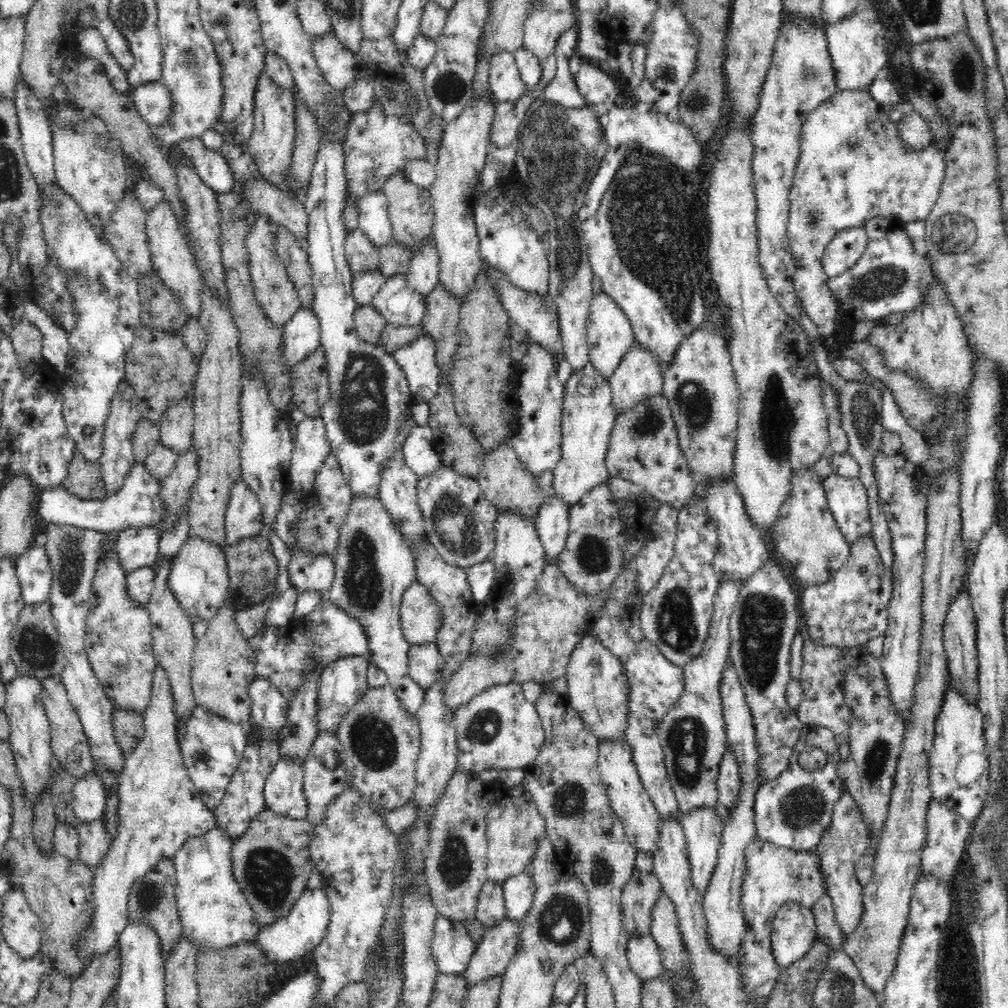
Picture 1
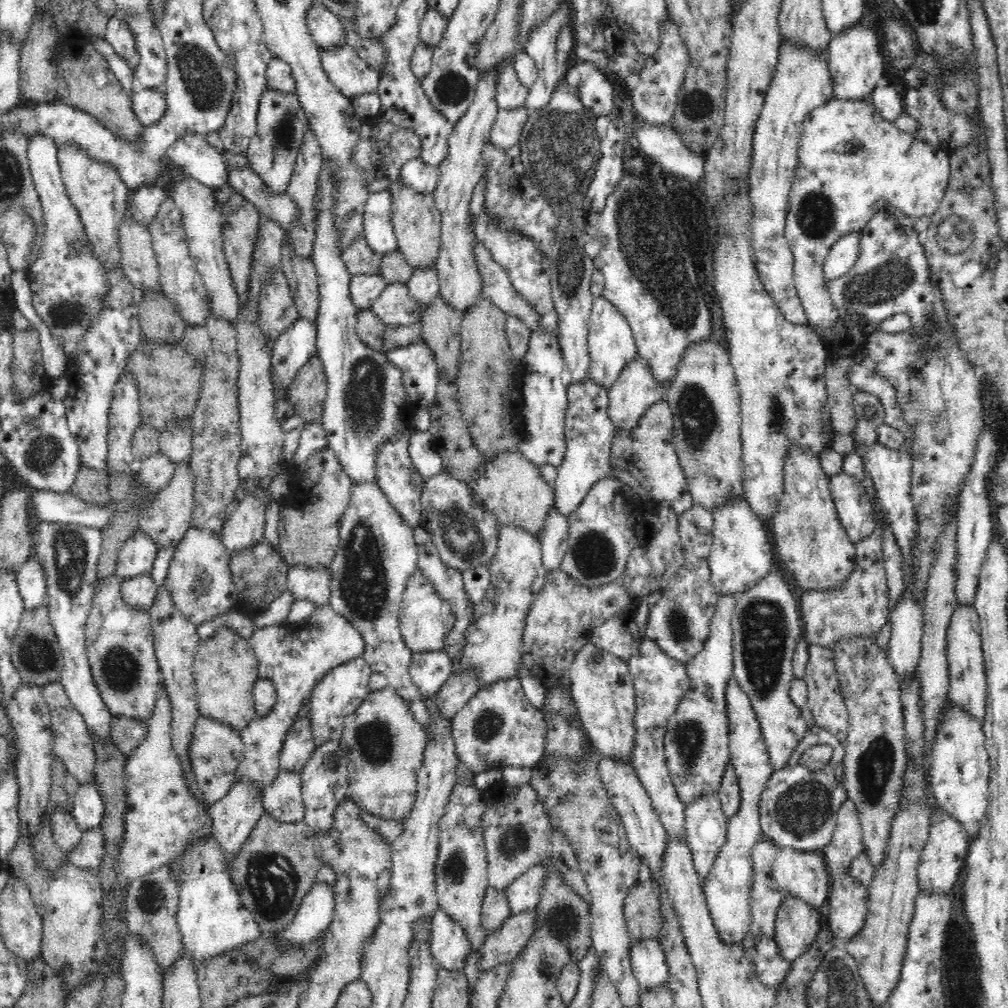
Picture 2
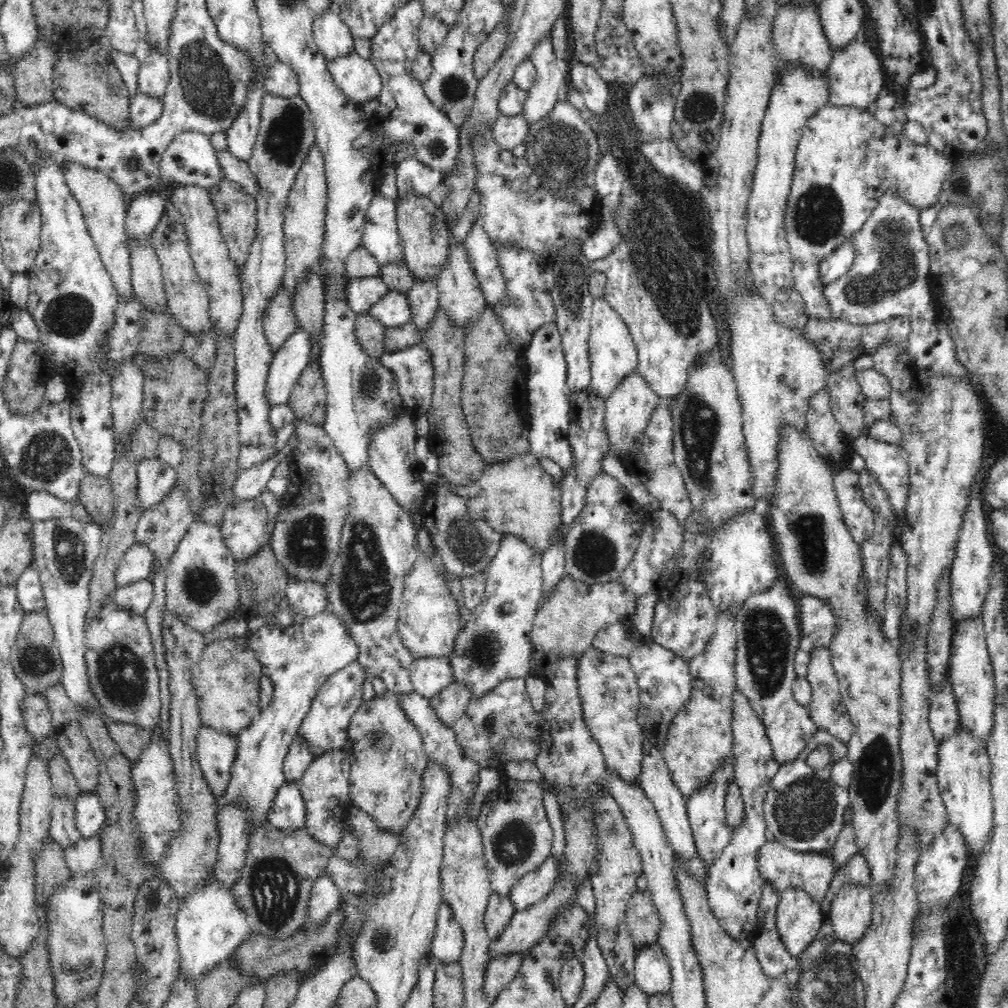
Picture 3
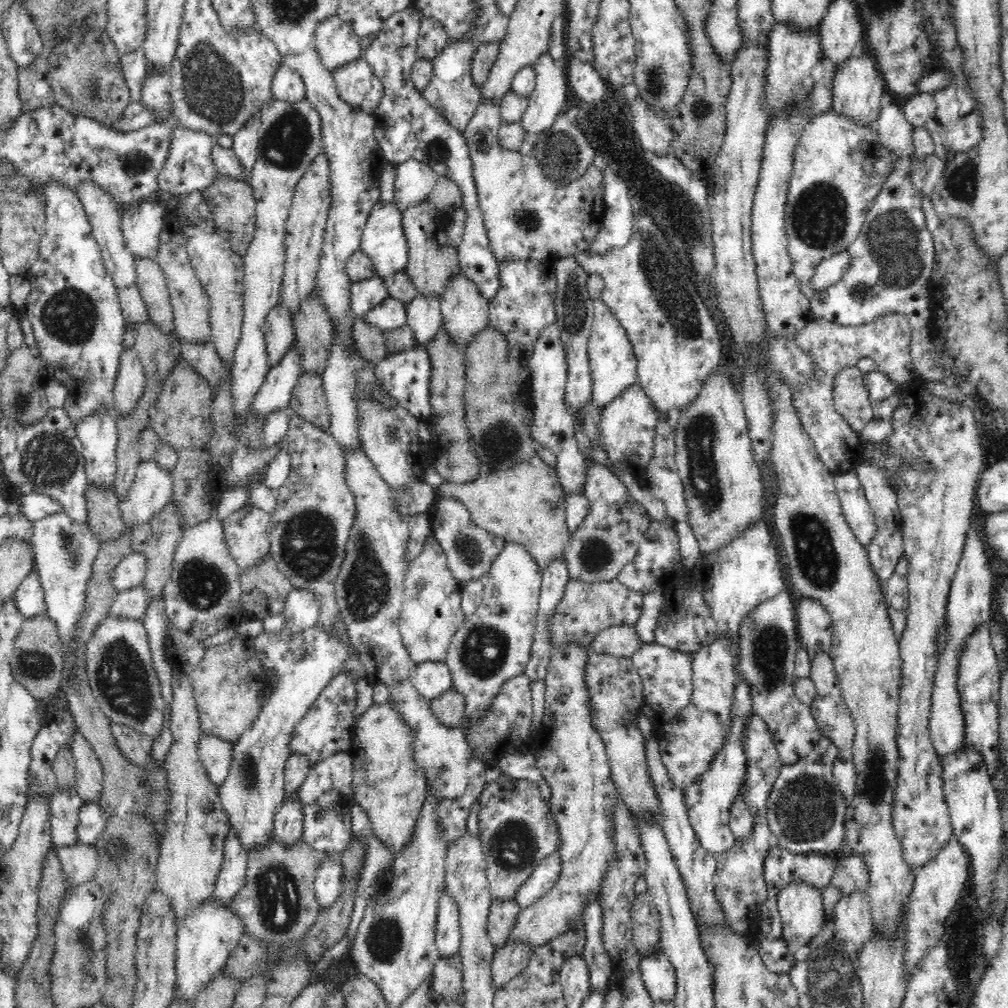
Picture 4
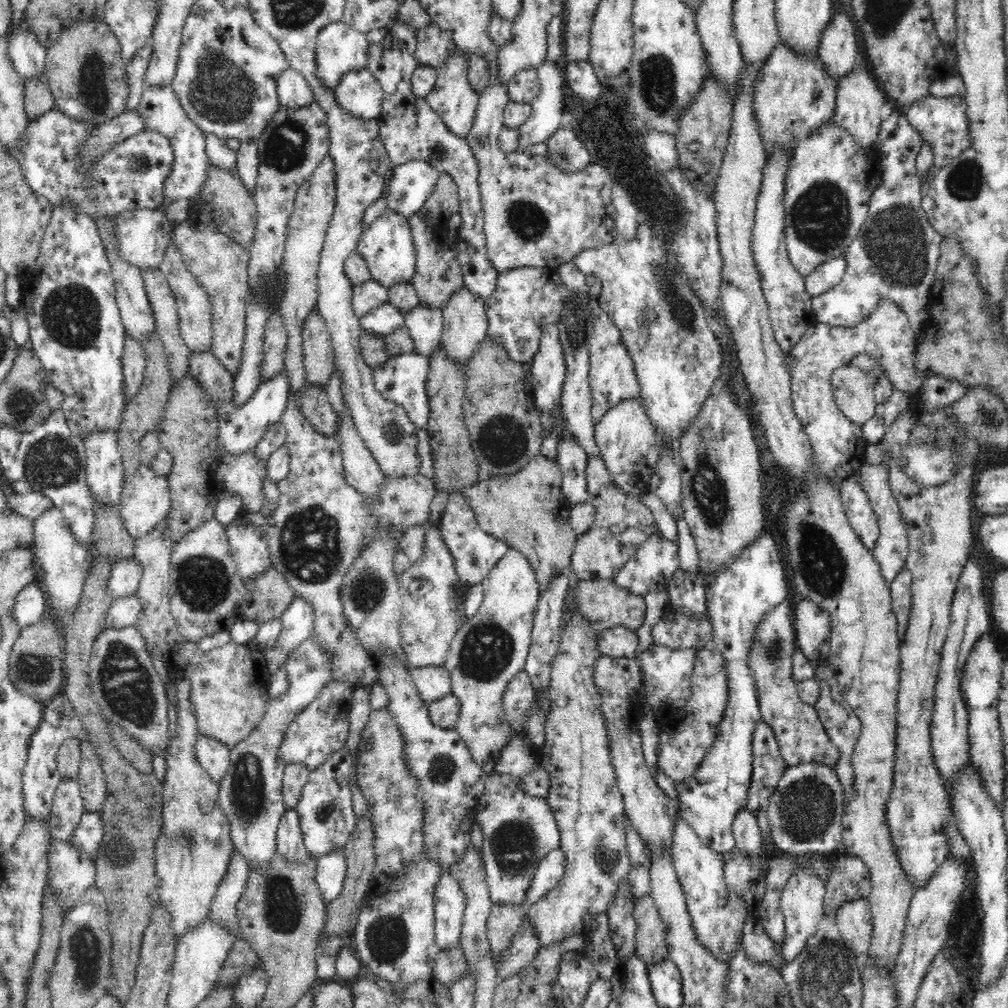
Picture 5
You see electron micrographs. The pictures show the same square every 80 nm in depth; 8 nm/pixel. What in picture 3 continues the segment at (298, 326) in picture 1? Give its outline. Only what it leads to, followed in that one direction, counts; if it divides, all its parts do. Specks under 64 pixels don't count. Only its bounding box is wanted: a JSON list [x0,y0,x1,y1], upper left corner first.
[266,327,310,406]

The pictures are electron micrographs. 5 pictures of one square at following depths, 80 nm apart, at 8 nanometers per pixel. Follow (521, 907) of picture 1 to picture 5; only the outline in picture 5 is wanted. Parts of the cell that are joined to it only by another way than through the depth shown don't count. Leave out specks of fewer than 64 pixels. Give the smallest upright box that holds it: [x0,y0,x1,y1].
[525,848,566,906]

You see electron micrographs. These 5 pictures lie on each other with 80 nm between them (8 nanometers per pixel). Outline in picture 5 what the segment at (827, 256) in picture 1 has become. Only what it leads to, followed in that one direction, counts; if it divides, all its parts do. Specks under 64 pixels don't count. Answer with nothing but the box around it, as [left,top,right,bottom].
[805,256,846,296]

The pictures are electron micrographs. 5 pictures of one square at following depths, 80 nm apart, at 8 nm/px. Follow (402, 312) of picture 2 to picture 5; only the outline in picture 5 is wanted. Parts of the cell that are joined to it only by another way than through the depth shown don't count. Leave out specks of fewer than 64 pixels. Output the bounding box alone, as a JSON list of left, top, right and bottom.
[360,301,405,335]

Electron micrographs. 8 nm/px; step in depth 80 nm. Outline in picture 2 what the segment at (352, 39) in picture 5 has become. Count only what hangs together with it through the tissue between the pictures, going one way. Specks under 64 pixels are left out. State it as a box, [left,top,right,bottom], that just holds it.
[308,2,347,49]

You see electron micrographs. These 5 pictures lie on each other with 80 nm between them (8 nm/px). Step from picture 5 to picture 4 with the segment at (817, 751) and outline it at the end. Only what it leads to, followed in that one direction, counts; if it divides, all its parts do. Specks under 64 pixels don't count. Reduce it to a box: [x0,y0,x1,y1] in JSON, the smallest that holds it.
[739,587,823,765]

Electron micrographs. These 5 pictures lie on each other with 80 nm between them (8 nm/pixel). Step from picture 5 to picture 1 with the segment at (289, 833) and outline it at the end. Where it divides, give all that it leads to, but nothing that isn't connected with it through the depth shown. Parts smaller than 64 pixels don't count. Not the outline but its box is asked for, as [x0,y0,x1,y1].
[266,757,308,819]

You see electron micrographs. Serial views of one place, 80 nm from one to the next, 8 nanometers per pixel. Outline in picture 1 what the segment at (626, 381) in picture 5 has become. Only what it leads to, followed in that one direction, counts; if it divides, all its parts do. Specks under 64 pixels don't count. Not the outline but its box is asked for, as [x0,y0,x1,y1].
[587,291,636,380]

